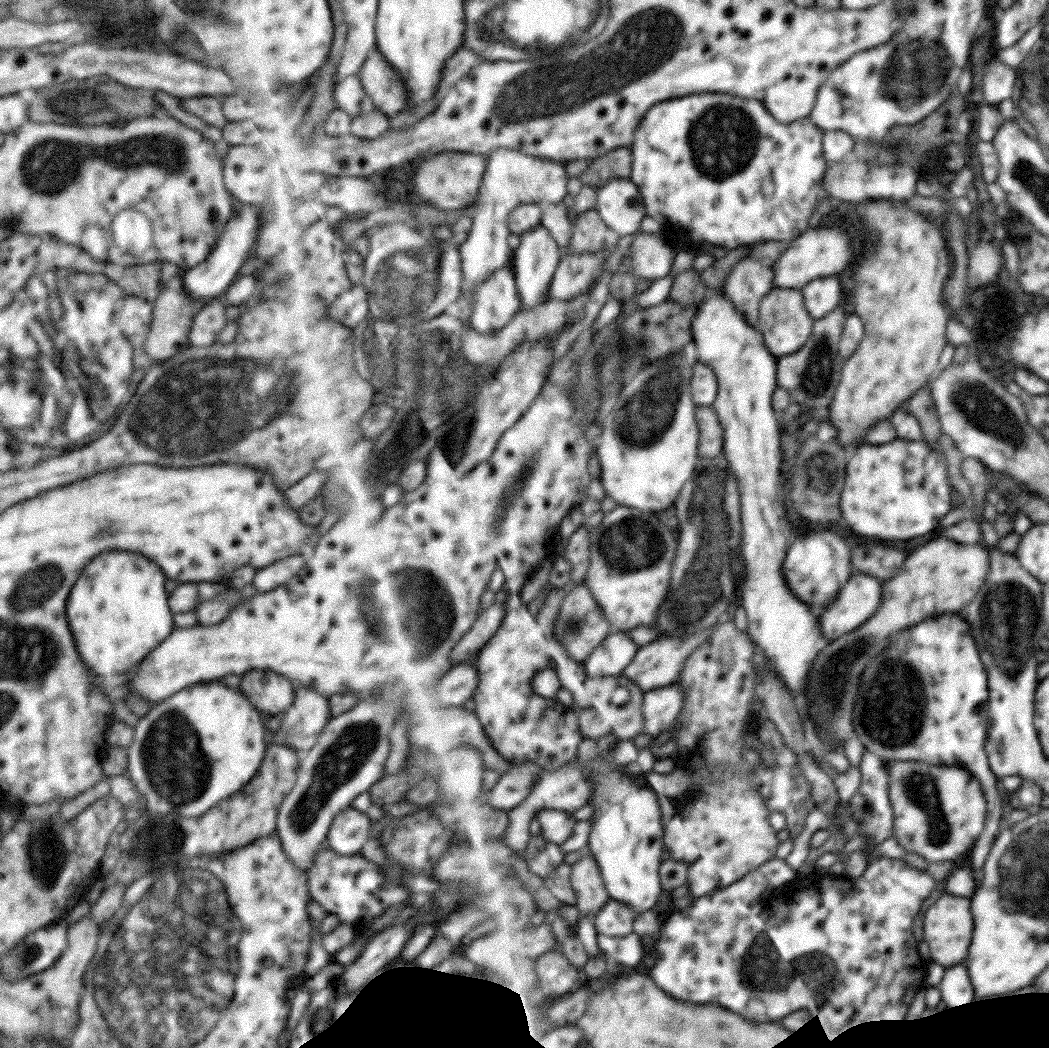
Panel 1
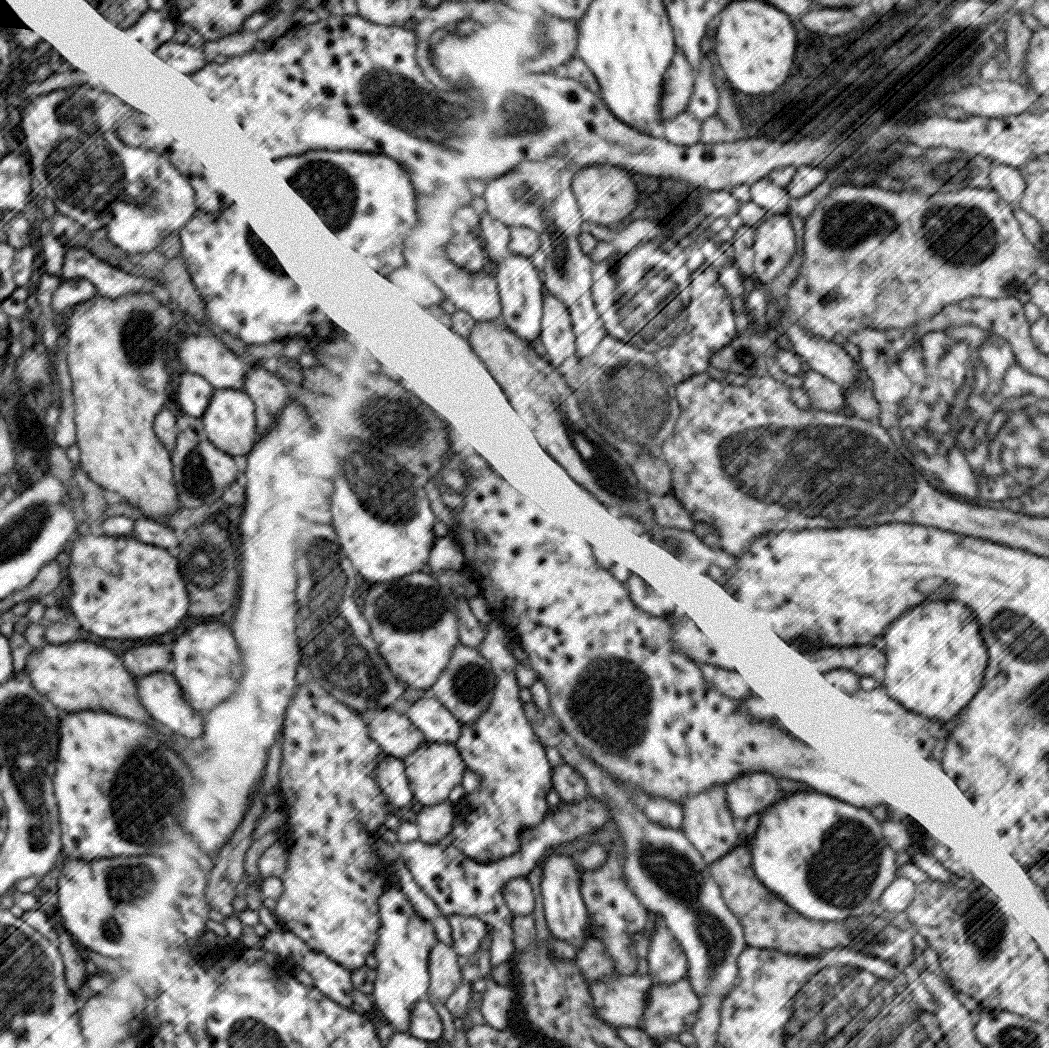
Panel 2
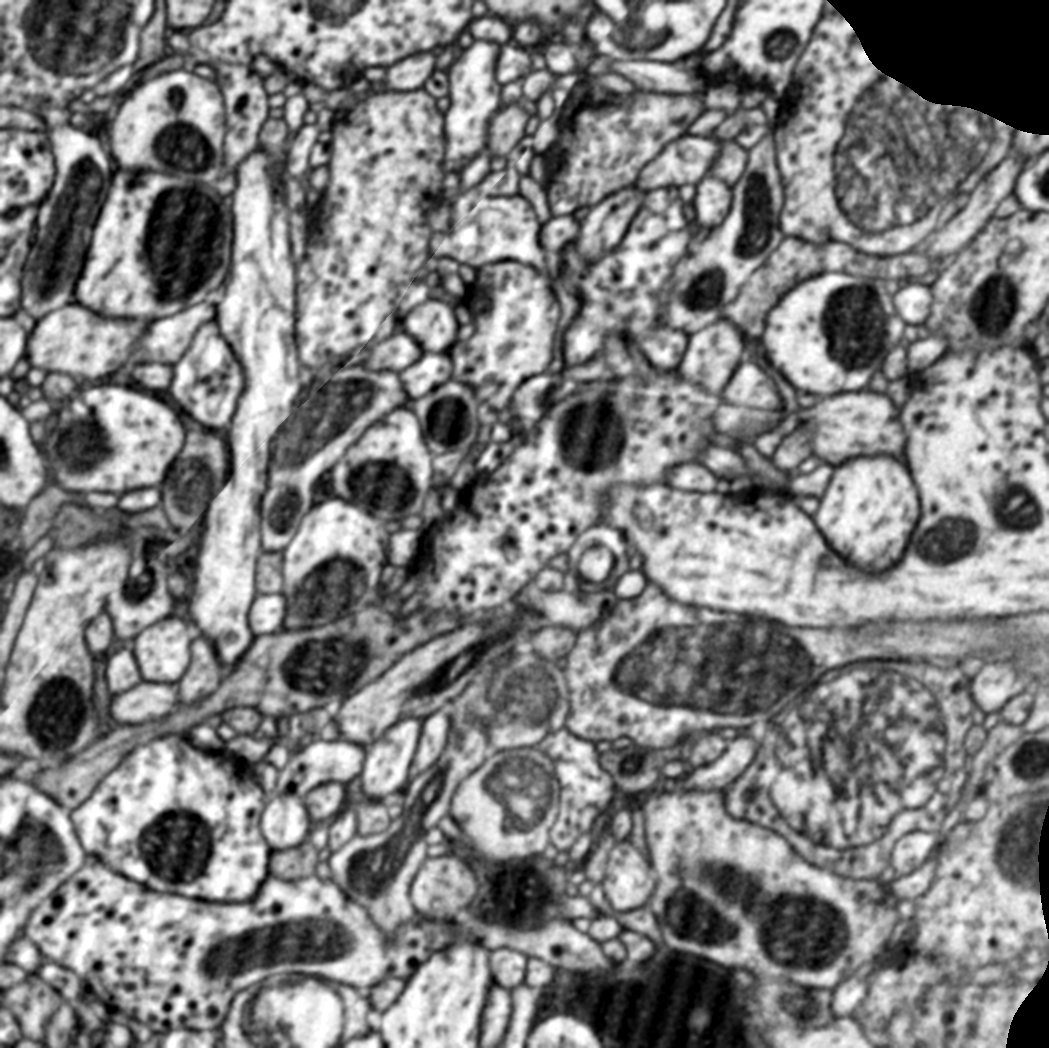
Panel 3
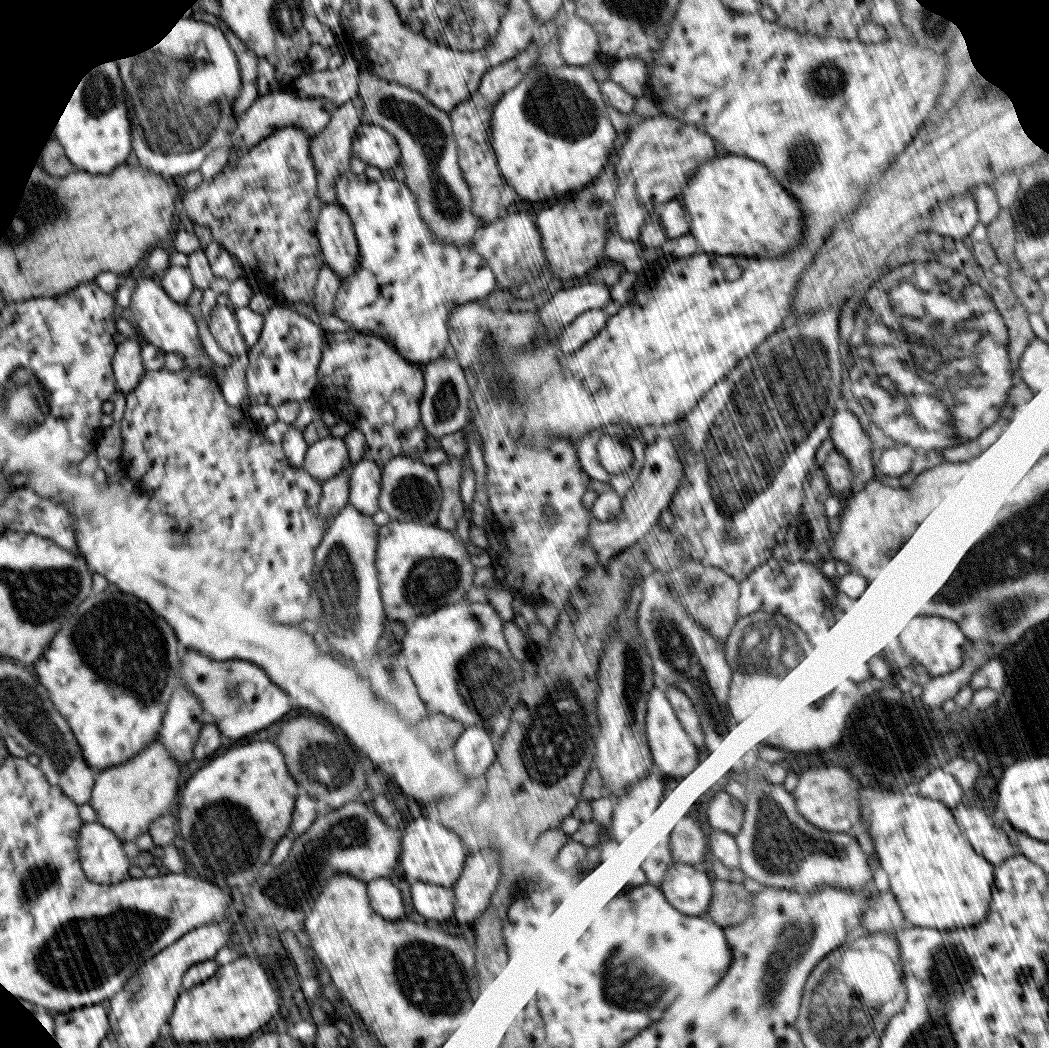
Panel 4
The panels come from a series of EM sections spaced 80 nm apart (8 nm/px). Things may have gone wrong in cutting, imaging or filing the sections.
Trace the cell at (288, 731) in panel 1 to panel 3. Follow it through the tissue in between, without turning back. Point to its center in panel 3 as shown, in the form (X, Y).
(713, 355)

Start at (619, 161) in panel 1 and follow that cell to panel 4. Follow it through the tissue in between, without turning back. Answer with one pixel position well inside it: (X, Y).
(731, 903)

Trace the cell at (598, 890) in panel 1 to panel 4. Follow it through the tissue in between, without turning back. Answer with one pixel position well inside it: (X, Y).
(223, 324)

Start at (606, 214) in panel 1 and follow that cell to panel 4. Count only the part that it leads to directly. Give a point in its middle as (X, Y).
(688, 888)

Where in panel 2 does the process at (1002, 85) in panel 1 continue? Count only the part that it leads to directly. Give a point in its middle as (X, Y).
(11, 183)

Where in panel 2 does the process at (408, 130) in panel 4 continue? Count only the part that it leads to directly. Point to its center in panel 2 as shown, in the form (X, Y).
(667, 875)

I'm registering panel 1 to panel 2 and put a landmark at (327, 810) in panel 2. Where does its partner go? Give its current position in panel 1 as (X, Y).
(721, 742)

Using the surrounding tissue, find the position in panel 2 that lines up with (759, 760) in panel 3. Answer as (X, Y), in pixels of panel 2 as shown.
(878, 388)

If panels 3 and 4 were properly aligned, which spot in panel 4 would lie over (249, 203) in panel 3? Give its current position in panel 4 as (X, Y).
(128, 569)

